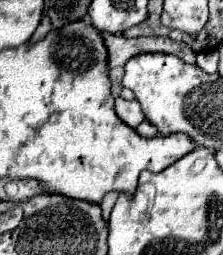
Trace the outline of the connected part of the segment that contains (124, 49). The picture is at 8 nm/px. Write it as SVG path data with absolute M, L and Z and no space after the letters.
M103 34L103 42L107 46L107 64L109 68L115 66L125 66L129 58L135 54L145 54L145 52L163 52L163 54L173 54L185 60L187 64L195 64L195 52L183 42L175 42L171 38L133 38L127 40L121 34Z

